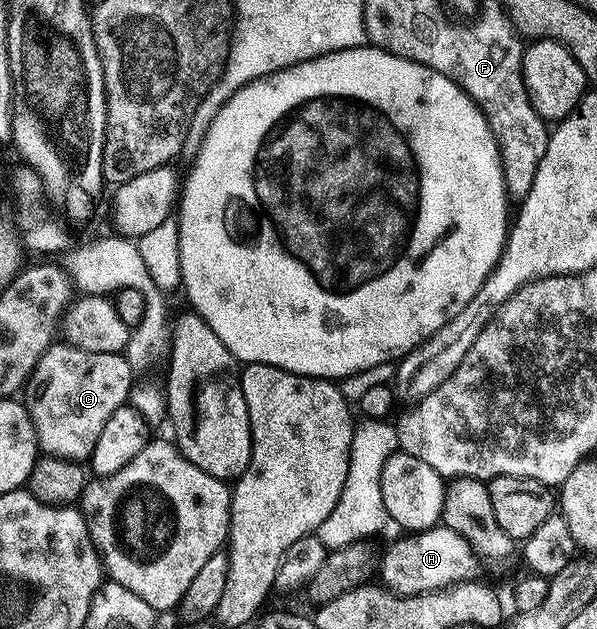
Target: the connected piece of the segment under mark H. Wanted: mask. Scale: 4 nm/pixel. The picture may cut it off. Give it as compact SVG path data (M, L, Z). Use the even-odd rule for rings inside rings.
M438 526L429 528L426 532L414 532L402 535L402 537L402 540L395 541L386 550L385 557L381 560L380 583L390 592L395 592L398 596L418 596L424 592L434 592L440 588L450 588L453 584L463 584L478 575L476 573L476 566L479 563L478 557L465 539L459 534L455 534L455 530Z

